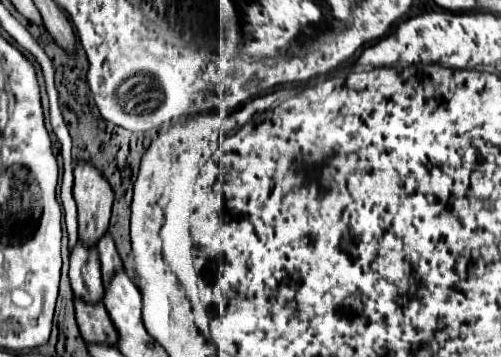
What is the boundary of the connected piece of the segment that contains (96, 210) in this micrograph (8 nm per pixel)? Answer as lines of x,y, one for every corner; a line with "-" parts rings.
79,160
75,166
73,196
79,210
79,238
95,244
109,226
113,188
93,162

